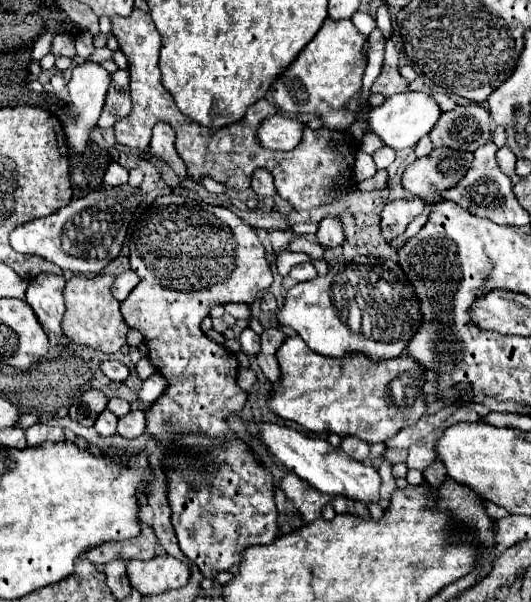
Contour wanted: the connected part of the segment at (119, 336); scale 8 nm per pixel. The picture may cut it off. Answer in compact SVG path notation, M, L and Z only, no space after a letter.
M75 275L67 281L63 289L65 297L65 315L63 315L63 335L79 345L93 347L101 353L117 353L125 341L127 341L127 323L121 317L119 311L119 301L111 297L111 285L115 277L113 275L95 275L95 277L85 277L85 275Z

